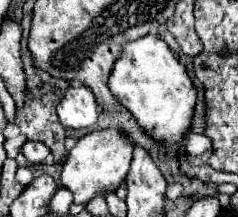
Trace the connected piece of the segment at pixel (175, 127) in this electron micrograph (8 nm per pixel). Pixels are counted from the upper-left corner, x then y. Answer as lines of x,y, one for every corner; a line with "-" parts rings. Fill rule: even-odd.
153,35
123,45
123,55
115,61
109,89
119,103
131,111
139,127
157,143
163,161
185,161
185,137
191,133
197,89
187,75
187,67
173,55
169,45

